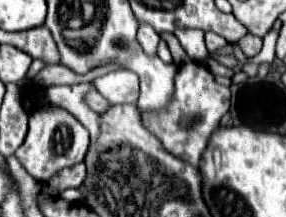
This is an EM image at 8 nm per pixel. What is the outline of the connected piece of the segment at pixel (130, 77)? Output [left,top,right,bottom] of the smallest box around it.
[92,69,138,105]

